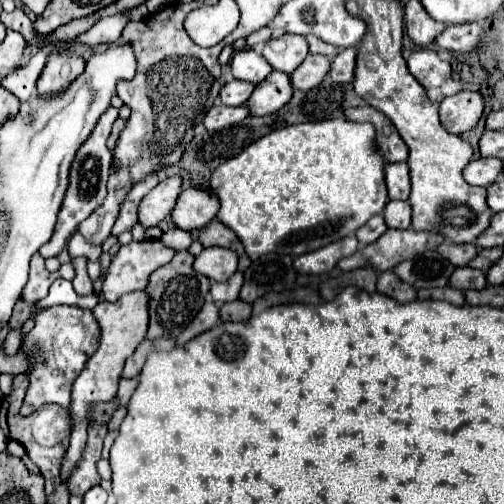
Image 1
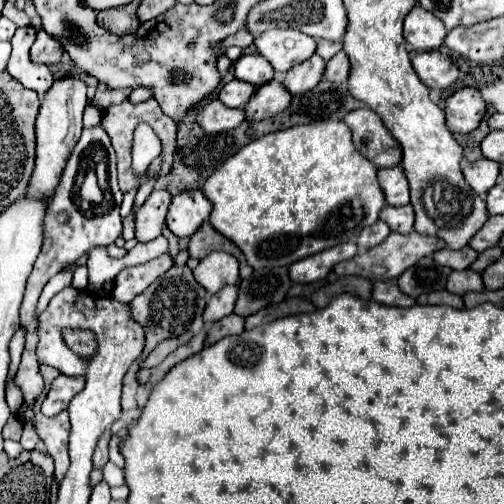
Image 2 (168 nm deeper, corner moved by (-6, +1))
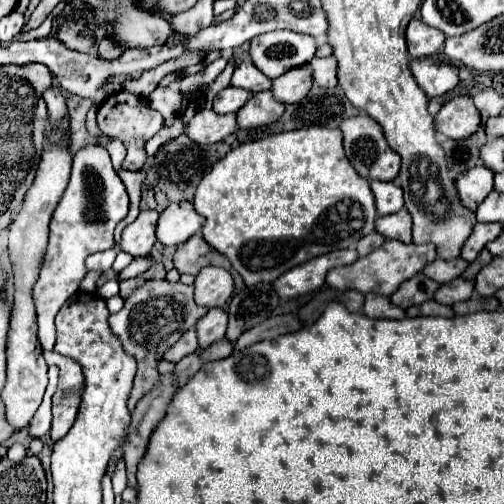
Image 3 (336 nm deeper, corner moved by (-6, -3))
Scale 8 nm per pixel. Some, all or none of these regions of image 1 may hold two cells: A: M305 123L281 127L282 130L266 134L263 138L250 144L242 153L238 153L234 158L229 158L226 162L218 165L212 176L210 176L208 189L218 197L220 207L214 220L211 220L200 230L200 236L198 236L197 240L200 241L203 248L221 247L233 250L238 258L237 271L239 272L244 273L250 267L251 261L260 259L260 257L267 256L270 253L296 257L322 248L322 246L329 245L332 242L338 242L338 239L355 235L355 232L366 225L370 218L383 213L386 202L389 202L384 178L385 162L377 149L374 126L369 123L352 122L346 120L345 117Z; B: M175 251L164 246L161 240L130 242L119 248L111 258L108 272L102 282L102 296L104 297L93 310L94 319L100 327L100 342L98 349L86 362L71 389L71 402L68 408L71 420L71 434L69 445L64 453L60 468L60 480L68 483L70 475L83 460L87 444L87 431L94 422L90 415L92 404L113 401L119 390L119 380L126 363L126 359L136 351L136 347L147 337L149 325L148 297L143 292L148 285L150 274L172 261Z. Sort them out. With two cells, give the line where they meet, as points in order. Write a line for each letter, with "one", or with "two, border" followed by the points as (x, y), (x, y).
A: two, border (215, 218), (221, 221), (236, 236), (243, 246), (245, 254), (251, 260)
B: two, border (142, 291), (140, 289), (129, 291), (113, 302), (102, 299)

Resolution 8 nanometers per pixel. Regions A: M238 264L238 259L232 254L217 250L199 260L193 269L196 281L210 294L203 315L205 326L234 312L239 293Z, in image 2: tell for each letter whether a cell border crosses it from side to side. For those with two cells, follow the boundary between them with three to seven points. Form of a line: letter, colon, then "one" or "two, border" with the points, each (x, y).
A: two, border (238, 284), (226, 284), (210, 295)

